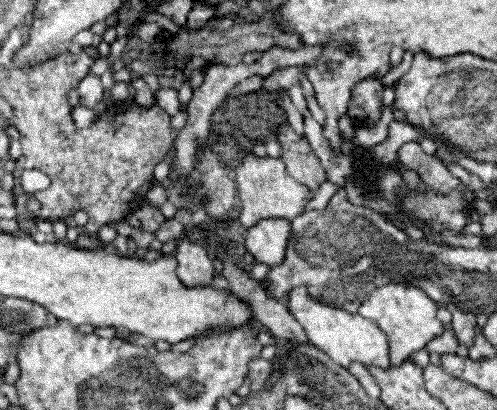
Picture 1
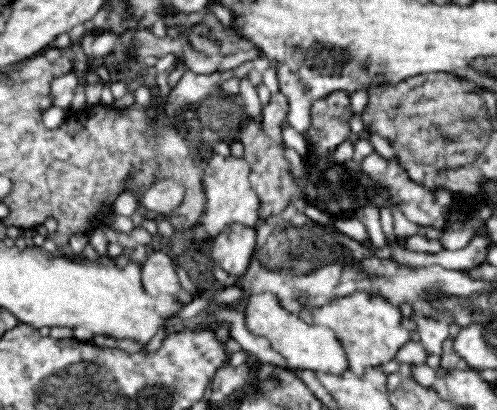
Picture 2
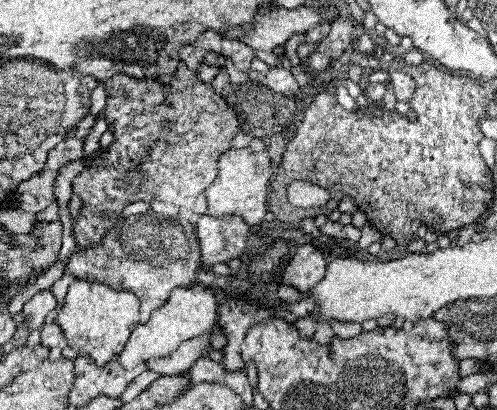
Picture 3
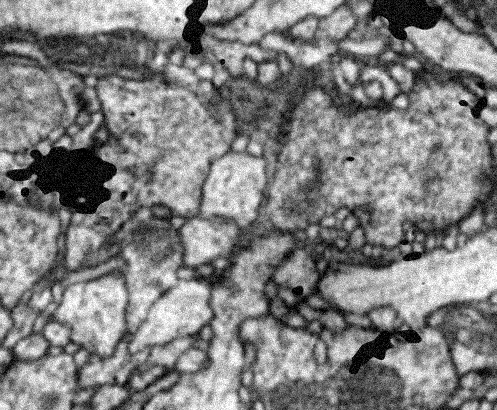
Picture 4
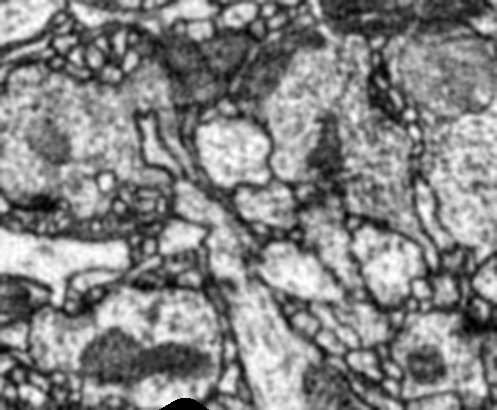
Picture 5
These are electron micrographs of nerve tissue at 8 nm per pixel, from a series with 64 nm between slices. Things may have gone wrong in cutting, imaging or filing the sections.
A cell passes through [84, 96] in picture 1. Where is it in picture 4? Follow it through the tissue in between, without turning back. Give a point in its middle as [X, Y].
[407, 79]

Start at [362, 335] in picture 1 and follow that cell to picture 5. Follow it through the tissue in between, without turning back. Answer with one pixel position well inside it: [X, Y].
[285, 266]

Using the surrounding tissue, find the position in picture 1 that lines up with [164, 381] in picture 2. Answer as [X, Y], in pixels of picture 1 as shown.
[203, 375]

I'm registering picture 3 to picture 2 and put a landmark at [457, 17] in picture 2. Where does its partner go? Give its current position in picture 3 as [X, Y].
[15, 0]

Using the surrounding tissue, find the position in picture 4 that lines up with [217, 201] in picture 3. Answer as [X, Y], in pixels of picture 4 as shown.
[210, 202]

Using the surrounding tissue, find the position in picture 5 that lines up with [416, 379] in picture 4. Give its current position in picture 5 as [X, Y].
[61, 350]

